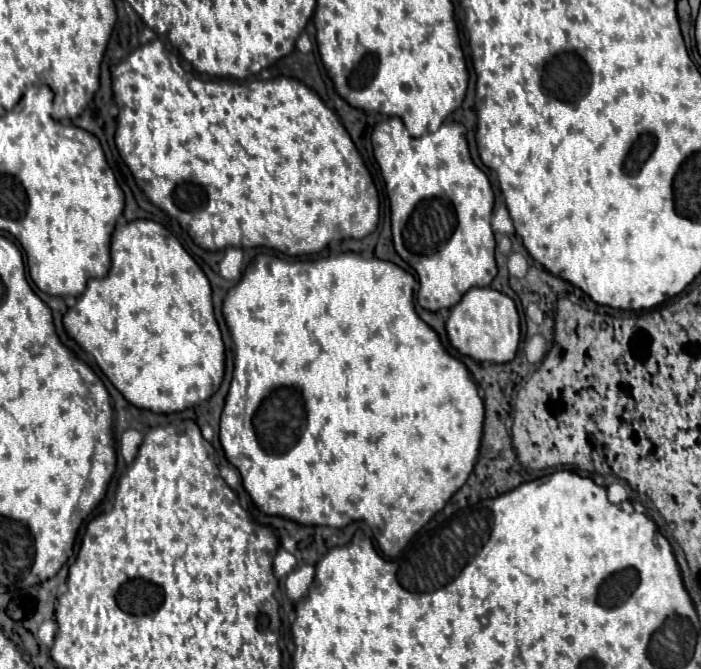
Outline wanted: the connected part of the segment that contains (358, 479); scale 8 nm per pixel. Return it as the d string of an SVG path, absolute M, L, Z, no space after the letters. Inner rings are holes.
M356 252L332 254L317 260L290 261L272 254L260 254L246 268L242 280L228 290L222 306L236 344L236 358L234 378L220 418L220 442L226 458L240 470L242 484L254 504L266 514L284 516L300 524L344 528L354 520L366 520L372 530L378 530L378 546L388 558L396 558L412 536L440 512L468 480L478 458L484 426L484 402L466 364L452 356L440 342L440 336L416 314L414 282L414 276L400 266L380 258L364 258Z

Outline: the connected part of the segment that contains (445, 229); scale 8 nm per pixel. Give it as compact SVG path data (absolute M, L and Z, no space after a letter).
M386 118L374 128L372 144L390 198L394 248L416 272L420 284L418 304L426 310L438 312L440 308L452 308L458 304L466 290L474 286L490 286L498 272L494 260L496 240L490 226L494 192L486 172L482 172L470 156L466 128L460 122L446 122L432 134L412 138L400 118Z

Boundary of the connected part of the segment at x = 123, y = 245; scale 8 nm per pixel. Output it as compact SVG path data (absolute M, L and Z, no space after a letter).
M134 220L116 226L112 234L112 268L108 276L90 280L74 308L64 316L66 332L94 356L108 380L128 402L160 414L180 412L208 400L224 378L224 342L214 318L212 288L178 238L154 220Z

